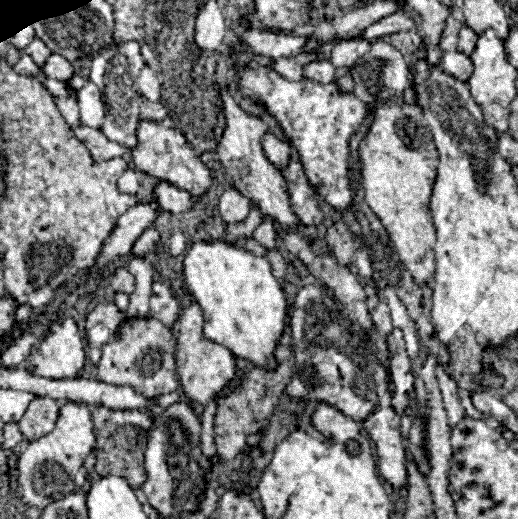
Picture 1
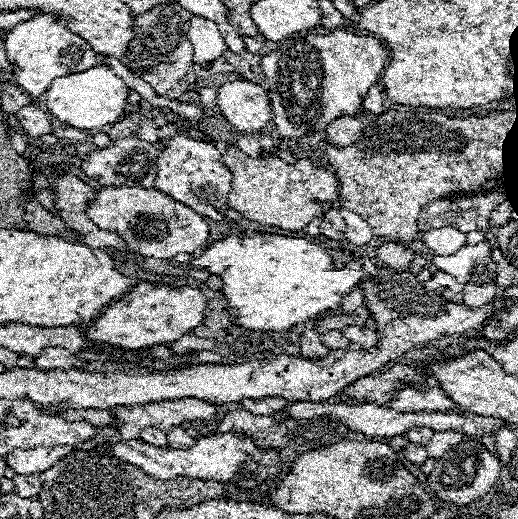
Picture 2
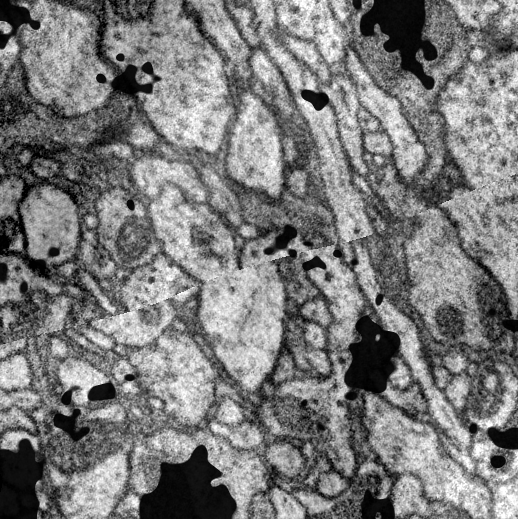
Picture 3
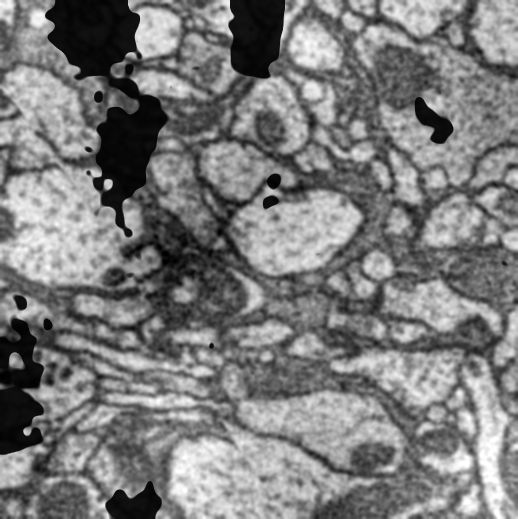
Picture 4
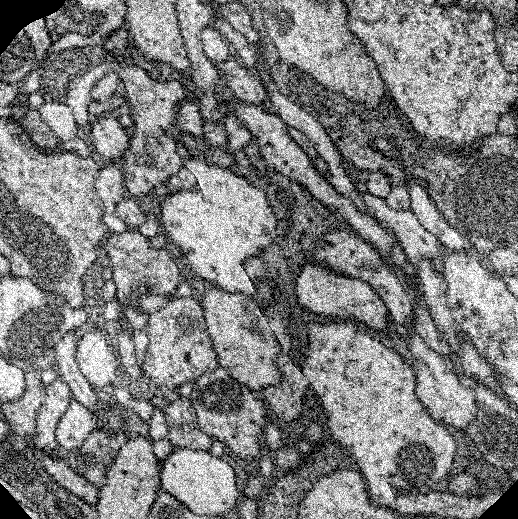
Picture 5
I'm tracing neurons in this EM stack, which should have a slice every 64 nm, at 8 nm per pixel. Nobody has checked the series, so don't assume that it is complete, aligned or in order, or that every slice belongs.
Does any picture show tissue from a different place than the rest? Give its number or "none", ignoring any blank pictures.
none

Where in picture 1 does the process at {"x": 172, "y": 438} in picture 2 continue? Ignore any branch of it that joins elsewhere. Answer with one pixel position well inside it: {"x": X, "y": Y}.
{"x": 382, "y": 315}

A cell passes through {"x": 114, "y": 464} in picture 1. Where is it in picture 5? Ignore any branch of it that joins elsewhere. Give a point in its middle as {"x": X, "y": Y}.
{"x": 183, "y": 431}

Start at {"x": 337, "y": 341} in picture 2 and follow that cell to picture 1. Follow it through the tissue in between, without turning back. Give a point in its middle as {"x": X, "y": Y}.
{"x": 265, "y": 233}

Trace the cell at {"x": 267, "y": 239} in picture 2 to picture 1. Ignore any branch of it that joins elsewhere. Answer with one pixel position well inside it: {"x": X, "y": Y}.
{"x": 244, "y": 306}

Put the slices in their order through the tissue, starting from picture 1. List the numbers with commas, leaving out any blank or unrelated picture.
1, 4, 5, 3, 2

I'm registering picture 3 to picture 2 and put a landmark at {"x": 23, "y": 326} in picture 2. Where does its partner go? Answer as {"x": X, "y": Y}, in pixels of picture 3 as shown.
{"x": 214, "y": 45}

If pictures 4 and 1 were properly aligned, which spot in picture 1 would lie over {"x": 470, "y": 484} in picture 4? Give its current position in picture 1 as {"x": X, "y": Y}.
{"x": 391, "y": 27}

